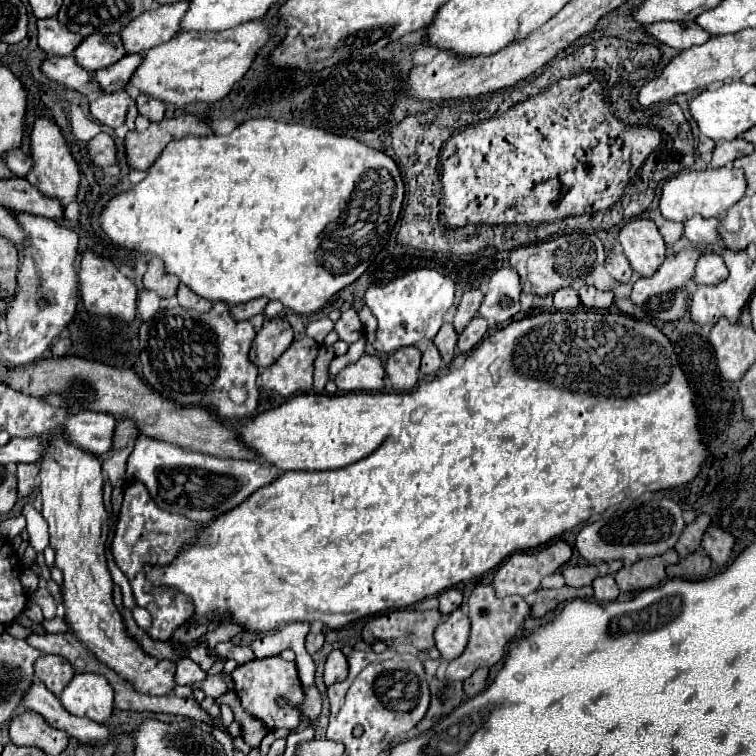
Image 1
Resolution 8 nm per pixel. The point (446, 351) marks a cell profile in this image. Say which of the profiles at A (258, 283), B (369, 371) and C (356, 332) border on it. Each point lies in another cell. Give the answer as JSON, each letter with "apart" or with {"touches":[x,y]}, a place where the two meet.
{"A":"apart","B":"apart","C":"apart"}

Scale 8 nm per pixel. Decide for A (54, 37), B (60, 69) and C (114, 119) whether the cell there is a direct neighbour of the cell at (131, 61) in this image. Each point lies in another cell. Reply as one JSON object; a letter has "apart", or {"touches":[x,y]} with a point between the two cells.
{"A":"apart","B":{"touches":[98,82]},"C":{"touches":[113,91]}}

